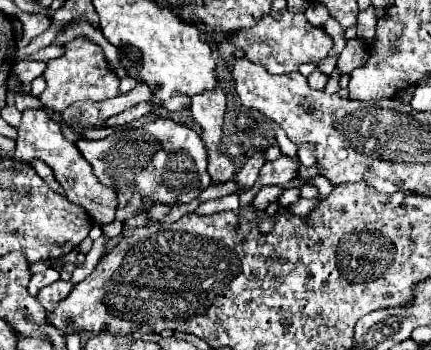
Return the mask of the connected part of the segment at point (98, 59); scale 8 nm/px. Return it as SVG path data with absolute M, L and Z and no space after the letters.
M78 36L66 42L62 48L64 54L56 60L50 60L44 70L48 86L40 94L40 100L46 108L62 112L78 100L108 100L120 94L120 78L108 68L108 60L96 42L86 36Z

